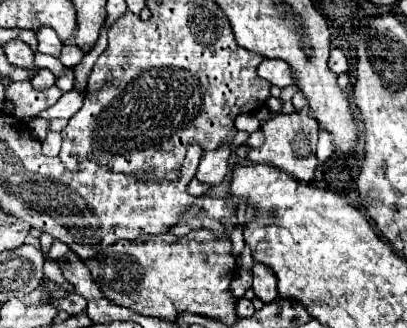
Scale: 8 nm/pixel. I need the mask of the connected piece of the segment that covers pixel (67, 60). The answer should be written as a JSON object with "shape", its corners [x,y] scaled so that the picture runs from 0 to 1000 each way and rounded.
{"shape":[[[182,134],[177,140],[157,140],[152,165],[147,165],[147,189],[167,207],[182,207],[192,189],[201,183],[201,152],[192,152]]]}

